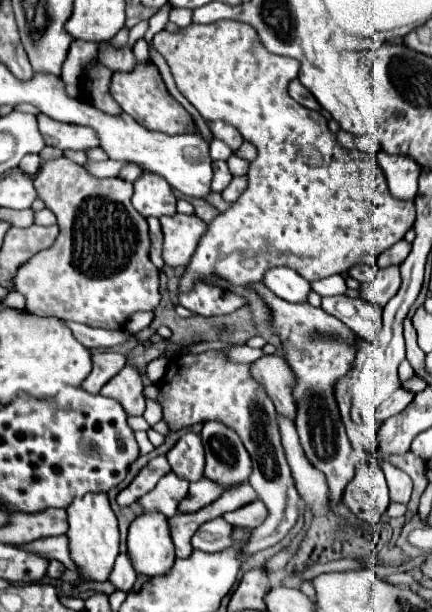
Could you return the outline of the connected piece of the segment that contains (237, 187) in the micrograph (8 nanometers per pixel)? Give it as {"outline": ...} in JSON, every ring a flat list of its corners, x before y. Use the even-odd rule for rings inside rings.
{"outline":[[242,175,242,177,234,177,232,183,222,191,222,197,224,197,226,201,234,203,234,201,238,201,238,197,246,191,246,187,248,187,248,177,246,177,246,175]]}

